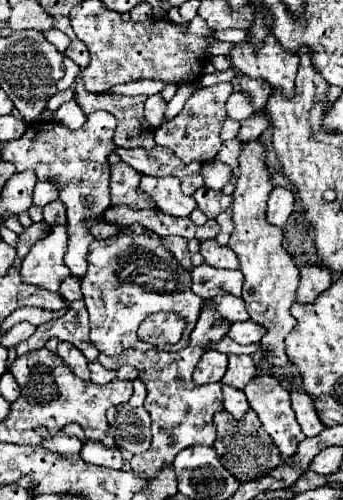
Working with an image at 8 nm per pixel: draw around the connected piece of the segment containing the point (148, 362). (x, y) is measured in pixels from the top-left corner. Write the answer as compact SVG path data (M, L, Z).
M206 306L200 312L198 324L192 330L190 346L186 346L180 352L160 352L156 348L142 352L142 350L126 350L120 354L120 358L112 358L106 354L98 356L98 362L104 368L118 370L124 364L130 364L138 370L140 380L148 388L148 402L144 402L144 408L148 410L152 418L152 446L144 454L136 454L130 460L130 466L134 472L144 474L146 478L154 478L164 464L172 464L174 456L194 444L212 446L216 440L216 426L212 422L212 416L222 410L222 386L198 386L192 380L192 372L200 360L200 356L206 352L208 342L216 342L228 334L230 322L224 322L220 314L216 314L214 306Z

